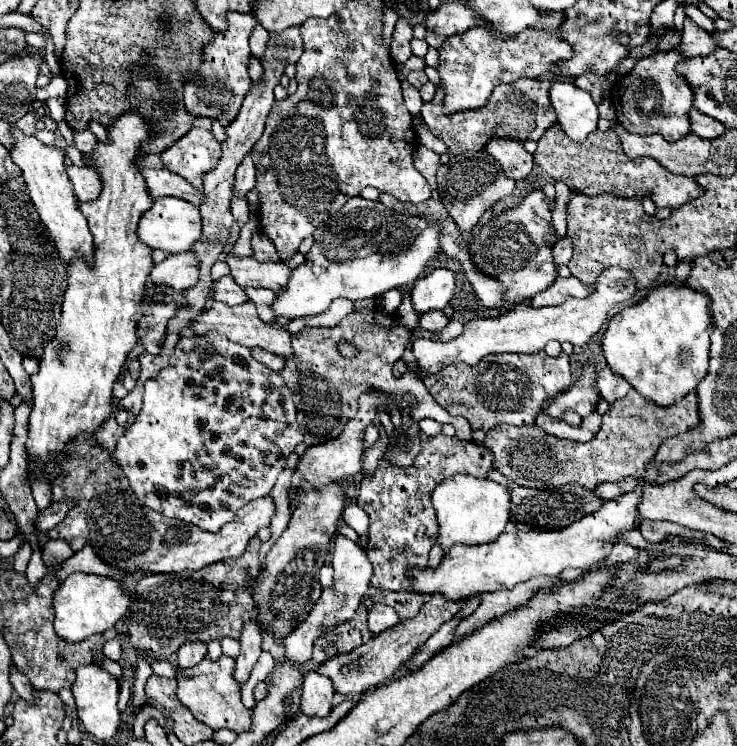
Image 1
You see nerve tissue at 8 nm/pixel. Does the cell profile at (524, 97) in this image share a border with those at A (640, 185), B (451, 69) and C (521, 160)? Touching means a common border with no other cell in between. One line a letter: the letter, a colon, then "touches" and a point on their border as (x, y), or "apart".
A: touches (546, 129)
B: touches (487, 100)
C: touches (503, 138)

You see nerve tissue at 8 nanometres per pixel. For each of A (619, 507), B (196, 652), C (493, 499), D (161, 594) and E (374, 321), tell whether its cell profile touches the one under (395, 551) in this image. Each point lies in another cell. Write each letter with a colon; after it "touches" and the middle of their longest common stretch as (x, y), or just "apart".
A: touches (410, 576)
B: apart
C: touches (440, 483)
D: apart
E: touches (462, 439)

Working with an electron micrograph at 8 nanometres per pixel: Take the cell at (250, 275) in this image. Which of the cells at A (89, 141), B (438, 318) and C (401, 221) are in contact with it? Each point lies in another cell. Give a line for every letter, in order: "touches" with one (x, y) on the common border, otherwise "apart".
A: apart
B: apart
C: touches (286, 282)

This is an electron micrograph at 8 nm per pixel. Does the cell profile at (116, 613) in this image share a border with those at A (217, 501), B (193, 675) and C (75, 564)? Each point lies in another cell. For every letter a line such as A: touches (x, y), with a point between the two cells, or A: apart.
A: apart
B: apart
C: touches (91, 573)

